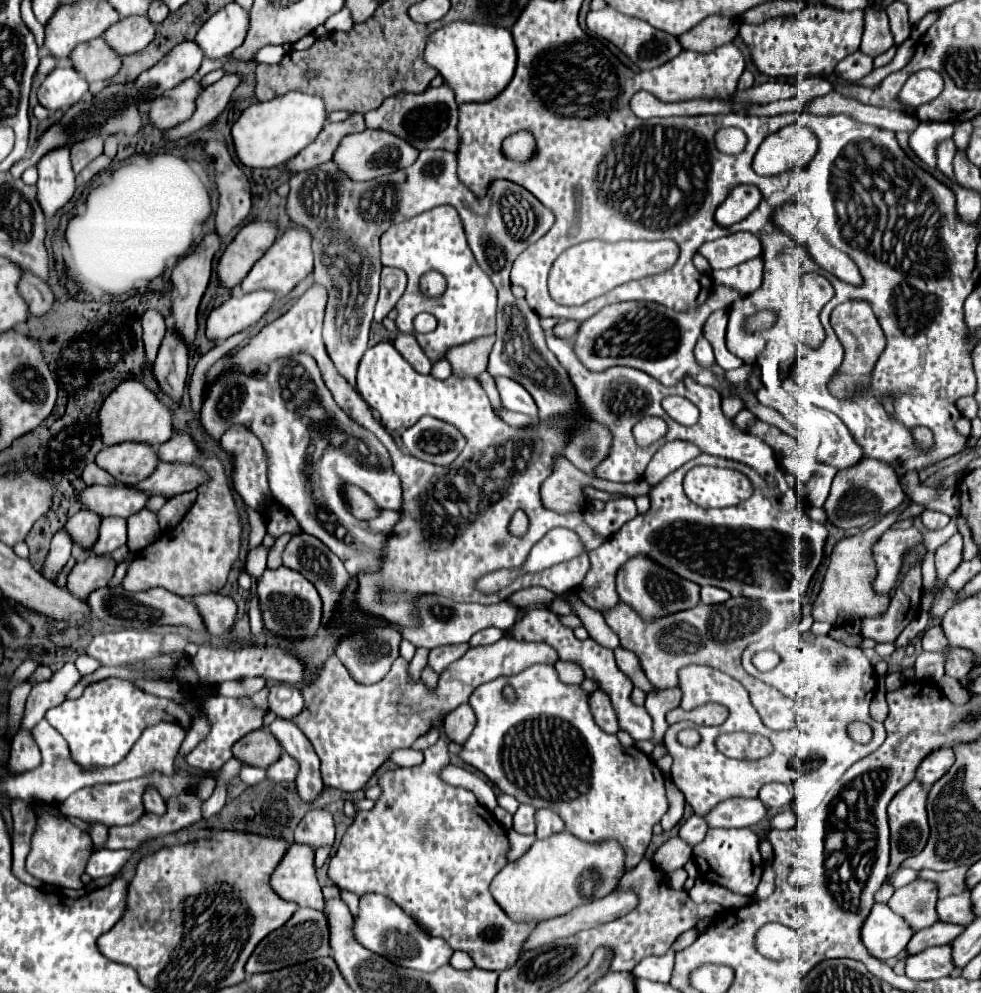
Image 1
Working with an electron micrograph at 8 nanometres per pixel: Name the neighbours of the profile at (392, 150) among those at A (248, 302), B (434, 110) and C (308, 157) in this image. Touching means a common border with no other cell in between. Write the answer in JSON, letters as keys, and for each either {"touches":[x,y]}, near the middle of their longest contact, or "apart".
{"A":"apart","B":{"touches":[395,136]},"C":{"touches":[346,136]}}

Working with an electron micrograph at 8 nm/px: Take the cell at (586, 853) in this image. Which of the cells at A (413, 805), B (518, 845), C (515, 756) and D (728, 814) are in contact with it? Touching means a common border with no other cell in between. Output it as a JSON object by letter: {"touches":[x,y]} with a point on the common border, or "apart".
{"A":{"touches":[500,906]},"B":{"touches":[523,853]},"C":{"touches":[600,842]},"D":"apart"}

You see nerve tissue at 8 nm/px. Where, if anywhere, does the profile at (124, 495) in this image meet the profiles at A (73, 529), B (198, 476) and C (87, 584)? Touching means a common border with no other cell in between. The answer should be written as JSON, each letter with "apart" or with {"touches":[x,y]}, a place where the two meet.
{"A":{"touches":[91,512]},"B":{"touches":[140,490]},"C":"apart"}

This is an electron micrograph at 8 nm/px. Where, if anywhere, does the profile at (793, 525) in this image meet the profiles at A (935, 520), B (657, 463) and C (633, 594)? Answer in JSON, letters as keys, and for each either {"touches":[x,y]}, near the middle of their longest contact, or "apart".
{"A":"apart","B":{"touches":[675,469]},"C":{"touches":[657,564]}}

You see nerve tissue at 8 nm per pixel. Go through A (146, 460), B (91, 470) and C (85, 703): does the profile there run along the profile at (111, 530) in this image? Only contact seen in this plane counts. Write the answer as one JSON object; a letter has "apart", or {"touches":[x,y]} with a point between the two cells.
{"A":"apart","B":"apart","C":"apart"}

